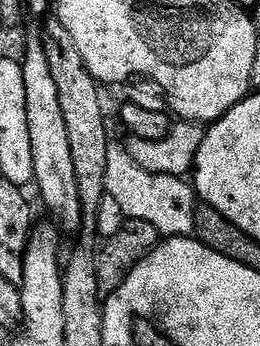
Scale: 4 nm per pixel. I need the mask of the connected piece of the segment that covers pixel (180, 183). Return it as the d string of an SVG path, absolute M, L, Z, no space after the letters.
M112 146L108 150L106 195L116 198L127 220L139 220L148 222L148 226L156 226L159 237L194 236L194 219L200 204L193 187L183 177L153 175L144 170L128 155L125 147Z

